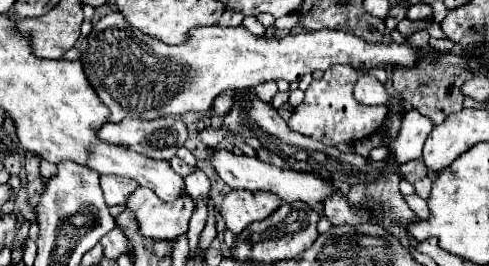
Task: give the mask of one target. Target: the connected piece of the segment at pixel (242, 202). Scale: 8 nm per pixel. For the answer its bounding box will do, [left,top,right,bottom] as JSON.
[221,191,281,235]

